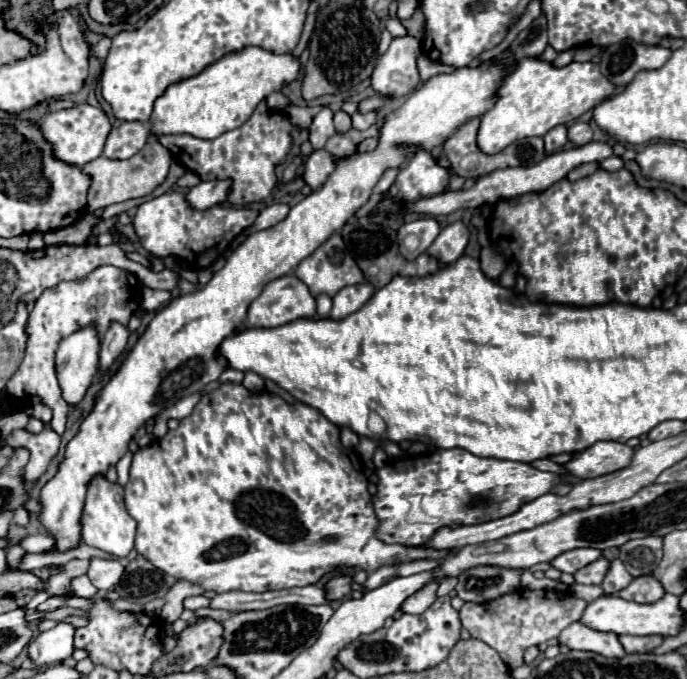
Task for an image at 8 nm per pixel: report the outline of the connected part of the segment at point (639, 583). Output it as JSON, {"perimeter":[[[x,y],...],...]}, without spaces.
{"perimeter":[[[639,576],[639,578],[633,578],[633,582],[619,590],[615,596],[623,598],[623,600],[633,600],[633,602],[657,602],[659,598],[663,598],[665,590],[661,586],[661,582],[653,576]]]}

